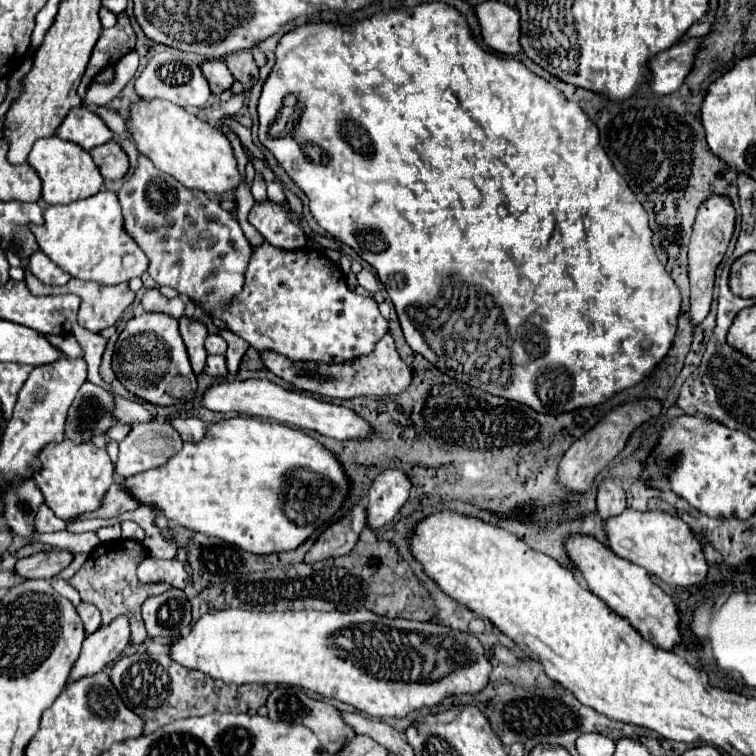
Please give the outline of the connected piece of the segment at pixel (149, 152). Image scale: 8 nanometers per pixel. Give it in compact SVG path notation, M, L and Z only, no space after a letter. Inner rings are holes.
M159 99L139 101L131 107L129 123L131 139L137 149L147 155L157 169L175 177L183 187L223 195L245 183L245 175L237 169L237 159L225 133L187 113L183 107Z

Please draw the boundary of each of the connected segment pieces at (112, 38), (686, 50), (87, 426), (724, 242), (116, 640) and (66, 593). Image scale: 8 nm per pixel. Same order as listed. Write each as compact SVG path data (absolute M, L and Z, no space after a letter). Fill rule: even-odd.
M121 13L117 17L117 25L111 27L111 29L105 29L93 49L93 55L89 59L89 65L87 65L87 71L83 75L83 81L77 89L79 97L85 97L85 91L87 87L91 85L93 77L97 73L101 73L103 69L107 67L113 67L125 53L129 53L133 47L135 47L135 33L133 33L133 27L129 23L129 17L125 13Z
M691 37L687 41L681 41L679 45L663 51L663 55L651 59L649 67L653 79L649 87L657 95L669 95L683 85L683 79L687 77L687 71L691 71L691 63L695 61L695 47L699 47L699 39L701 37Z
M83 383L65 423L65 439L73 443L89 443L95 435L105 435L115 419L115 399L101 385Z
M707 195L697 211L697 219L693 223L693 235L689 243L689 281L691 281L691 319L693 323L701 323L711 307L715 269L721 263L729 241L735 231L735 207L729 195Z
M117 617L107 627L99 627L95 633L87 635L81 647L81 655L69 673L69 683L103 671L109 661L115 661L123 653L127 643L129 643L127 617Z
M53 579L51 581L51 585L53 585L53 589L59 593L59 595L63 595L65 599L69 599L75 607L81 603L81 598L79 593L67 583L67 581L63 581L63 579Z

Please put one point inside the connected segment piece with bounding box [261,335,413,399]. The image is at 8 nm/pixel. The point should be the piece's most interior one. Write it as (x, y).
(383, 372)

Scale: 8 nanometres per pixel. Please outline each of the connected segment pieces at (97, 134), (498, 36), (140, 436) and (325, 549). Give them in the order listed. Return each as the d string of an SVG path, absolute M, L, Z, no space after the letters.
M75 107L59 125L57 137L77 143L85 151L89 151L97 145L107 143L113 133L105 127L101 119L95 119L95 113L91 113L87 107Z
M485 1L475 7L481 37L487 47L501 55L517 55L519 47L519 13L501 1Z
M137 423L131 427L127 439L119 443L115 473L131 477L161 467L167 459L179 453L179 447L183 447L183 439L179 439L179 433L169 423Z
M357 503L355 509L351 509L351 513L347 517L343 517L341 521L337 521L335 525L331 525L329 529L325 529L321 533L321 537L315 541L315 545L311 547L311 551L305 555L307 565L319 563L323 559L331 559L331 557L341 557L353 551L355 543L359 541L359 533L365 527L365 507L361 503Z

